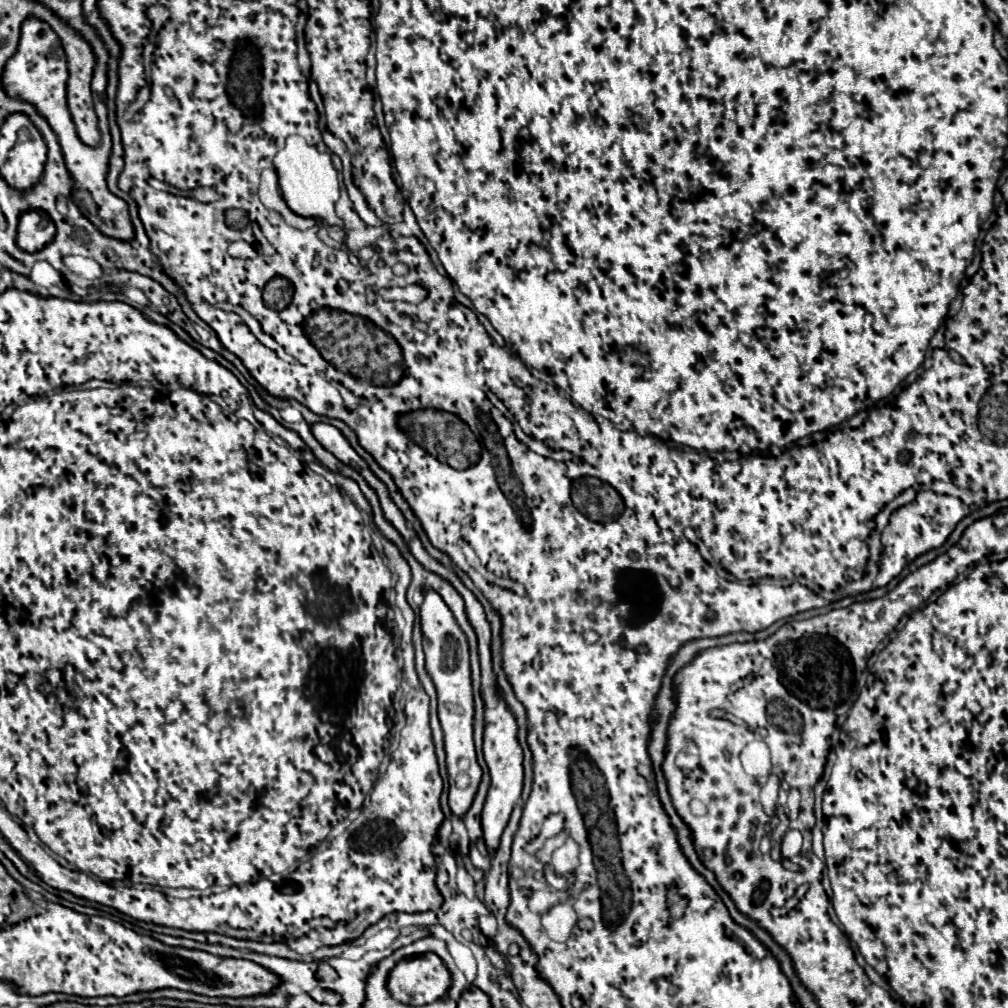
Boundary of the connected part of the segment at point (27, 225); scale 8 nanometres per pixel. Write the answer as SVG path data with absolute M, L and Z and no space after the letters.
M26 212L20 218L16 242L24 252L32 254L48 246L54 240L54 234L56 226L48 220L48 216L44 216L44 212Z

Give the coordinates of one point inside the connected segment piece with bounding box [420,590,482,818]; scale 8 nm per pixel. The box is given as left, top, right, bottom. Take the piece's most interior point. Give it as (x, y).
(445, 646)

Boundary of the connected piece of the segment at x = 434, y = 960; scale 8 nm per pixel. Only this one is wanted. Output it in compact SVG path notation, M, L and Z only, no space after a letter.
M436 954L404 958L390 970L386 988L398 1002L422 1006L446 994L450 988L450 972Z

